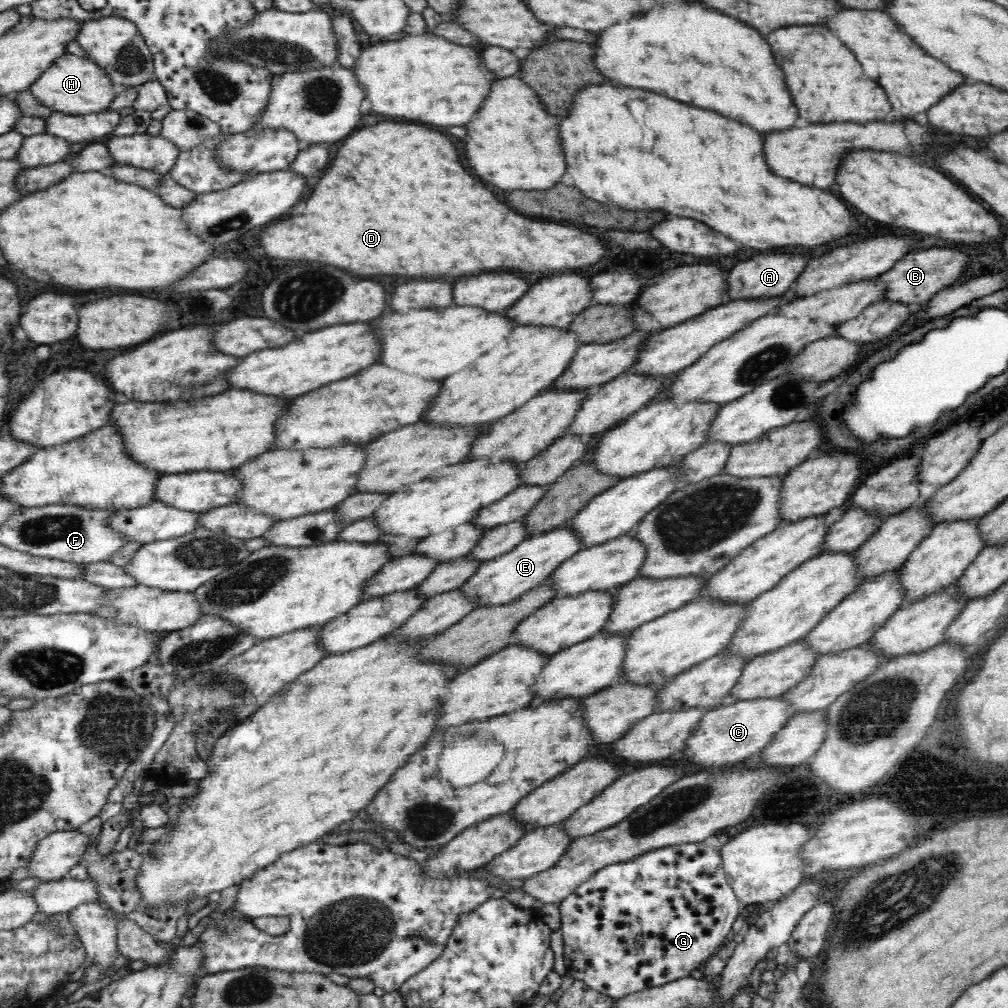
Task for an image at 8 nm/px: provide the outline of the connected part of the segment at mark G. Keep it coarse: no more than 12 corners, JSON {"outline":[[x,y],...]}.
{"outline":[[704,841],[558,907],[568,975],[613,999],[691,977],[744,905]]}

